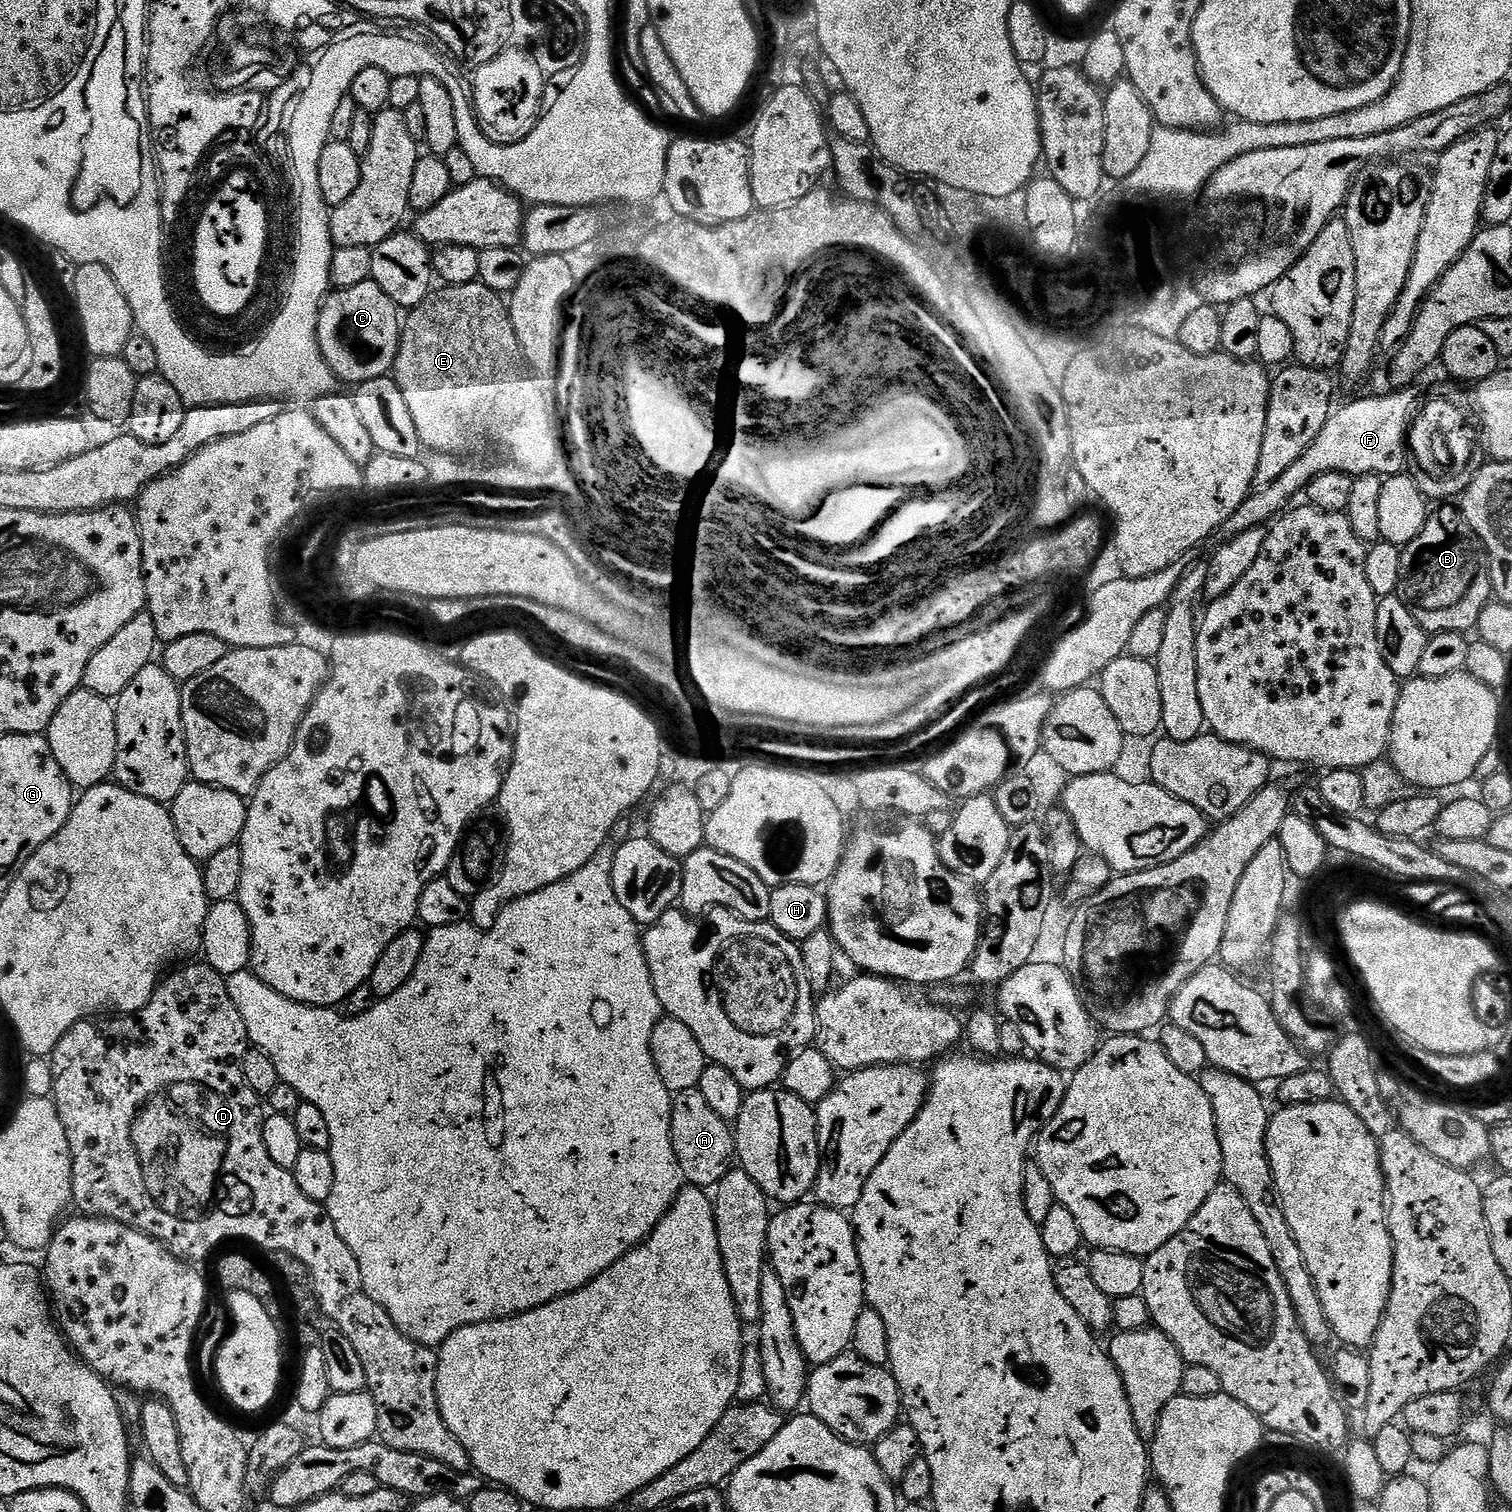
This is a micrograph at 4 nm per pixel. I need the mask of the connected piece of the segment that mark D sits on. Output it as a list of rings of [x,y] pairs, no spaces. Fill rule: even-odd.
[[[199,963],[192,964],[189,968],[174,973],[173,976],[165,975],[157,984],[156,993],[153,994],[151,1002],[140,1012],[117,1015],[115,1017],[117,1020],[100,1020],[101,1018],[80,1020],[62,1037],[58,1046],[52,1051],[50,1057],[52,1066],[51,1099],[56,1102],[56,1109],[60,1115],[62,1126],[66,1130],[66,1142],[70,1146],[70,1154],[72,1155],[72,1204],[75,1207],[80,1207],[77,1209],[85,1216],[100,1216],[103,1220],[117,1220],[142,1234],[156,1237],[179,1260],[185,1262],[197,1262],[196,1260],[206,1259],[223,1240],[228,1240],[231,1236],[236,1240],[249,1240],[250,1243],[265,1248],[269,1254],[277,1252],[294,1254],[294,1258],[298,1258],[298,1262],[302,1262],[306,1266],[306,1270],[310,1270],[316,1293],[320,1299],[321,1313],[327,1319],[329,1316],[333,1320],[331,1323],[347,1338],[350,1338],[351,1345],[358,1352],[368,1379],[366,1391],[374,1398],[374,1402],[378,1406],[379,1439],[383,1440],[386,1446],[394,1446],[394,1450],[406,1450],[410,1454],[422,1454],[430,1458],[438,1458],[438,1462],[446,1462],[446,1466],[450,1466],[454,1470],[459,1472],[469,1471],[472,1468],[472,1463],[466,1454],[466,1450],[462,1450],[462,1442],[458,1442],[458,1438],[454,1438],[454,1434],[450,1434],[446,1422],[442,1422],[442,1414],[438,1406],[438,1394],[436,1393],[436,1379],[438,1378],[437,1349],[427,1348],[425,1344],[419,1344],[410,1338],[406,1338],[406,1334],[402,1334],[402,1330],[398,1330],[394,1326],[390,1314],[386,1314],[386,1310],[382,1310],[382,1306],[378,1306],[378,1302],[374,1302],[374,1298],[365,1294],[358,1258],[354,1258],[350,1246],[346,1246],[346,1242],[342,1242],[342,1238],[338,1238],[338,1230],[334,1230],[334,1222],[330,1222],[327,1207],[319,1200],[306,1198],[306,1194],[302,1194],[302,1189],[298,1187],[298,1182],[294,1182],[294,1174],[291,1170],[277,1166],[270,1159],[270,1154],[266,1154],[266,1142],[262,1142],[262,1126],[264,1125],[266,1108],[260,1095],[254,1090],[250,1090],[250,1086],[240,1069],[244,1061],[244,1054],[250,1047],[246,1034],[246,1022],[242,1022],[242,1014],[238,1014],[238,1010],[230,998],[227,979],[220,976],[218,970],[214,970],[208,963]],[[156,1088],[164,1088],[164,1092],[152,1096],[155,1094]],[[141,1107],[145,1110],[152,1110],[152,1112],[156,1110],[156,1122],[184,1122],[184,1156],[180,1156],[184,1162],[176,1162],[176,1170],[180,1168],[182,1174],[176,1172],[174,1176],[182,1176],[184,1186],[188,1188],[186,1198],[178,1200],[186,1206],[188,1212],[182,1212],[176,1206],[178,1204],[176,1200],[174,1200],[174,1206],[170,1204],[170,1208],[158,1206],[158,1202],[154,1202],[154,1198],[146,1190],[146,1178],[142,1174],[138,1150],[134,1150],[134,1138],[132,1137],[132,1123],[134,1118],[140,1114]]]

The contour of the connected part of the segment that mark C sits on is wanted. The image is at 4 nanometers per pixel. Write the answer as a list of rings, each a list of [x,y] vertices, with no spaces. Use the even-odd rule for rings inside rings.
[[[372,279],[349,289],[333,291],[320,307],[318,342],[320,353],[336,375],[349,386],[370,382],[393,371],[400,352],[402,312]],[[401,315],[401,316],[400,316]]]

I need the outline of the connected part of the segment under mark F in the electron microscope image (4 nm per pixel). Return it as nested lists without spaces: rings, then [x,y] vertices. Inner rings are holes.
[[[1392,390],[1389,396],[1364,396],[1361,400],[1352,400],[1349,404],[1344,404],[1333,410],[1328,416],[1326,426],[1322,426],[1322,434],[1310,442],[1310,446],[1302,458],[1296,462],[1284,474],[1274,478],[1274,482],[1261,484],[1255,490],[1248,493],[1247,498],[1234,510],[1230,518],[1220,527],[1219,535],[1224,540],[1234,538],[1238,534],[1243,534],[1245,530],[1263,528],[1269,522],[1275,521],[1281,514],[1289,511],[1292,499],[1296,495],[1303,493],[1310,481],[1320,472],[1341,472],[1353,478],[1357,476],[1379,476],[1387,478],[1389,476],[1399,476],[1405,471],[1404,458],[1406,462],[1406,445],[1409,443],[1409,427],[1418,412],[1418,403],[1412,390]]]

